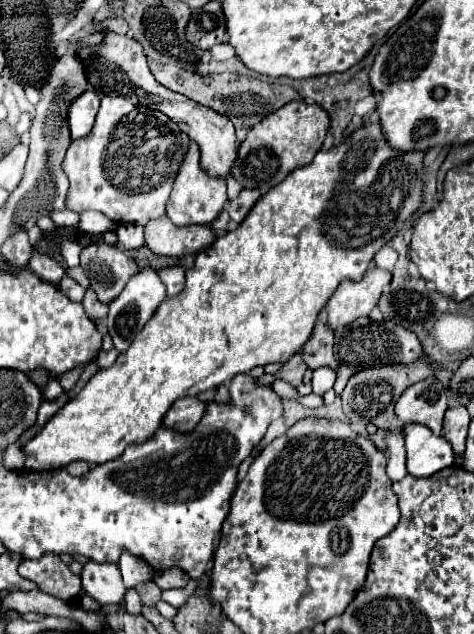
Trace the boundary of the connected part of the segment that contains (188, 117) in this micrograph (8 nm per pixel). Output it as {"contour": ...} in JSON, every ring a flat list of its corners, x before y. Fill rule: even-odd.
{"contour":[[105,31,103,43,99,43,95,47,81,47,77,51,77,57,85,65,85,73,87,73,87,81,91,85,91,89,95,89,99,95,113,95,113,97,123,95,129,101,133,101,135,105,145,105,149,109,165,113,169,119,173,119,179,125,179,129,183,129,199,145,201,165,207,173,211,173,213,177,225,177,231,173,231,167,235,163,237,149,239,149,233,123,225,115,219,115,219,113,187,99,185,95,173,93,171,89,157,83,149,71,147,57,145,57,145,51,139,45,139,41,113,33,113,31]]}

